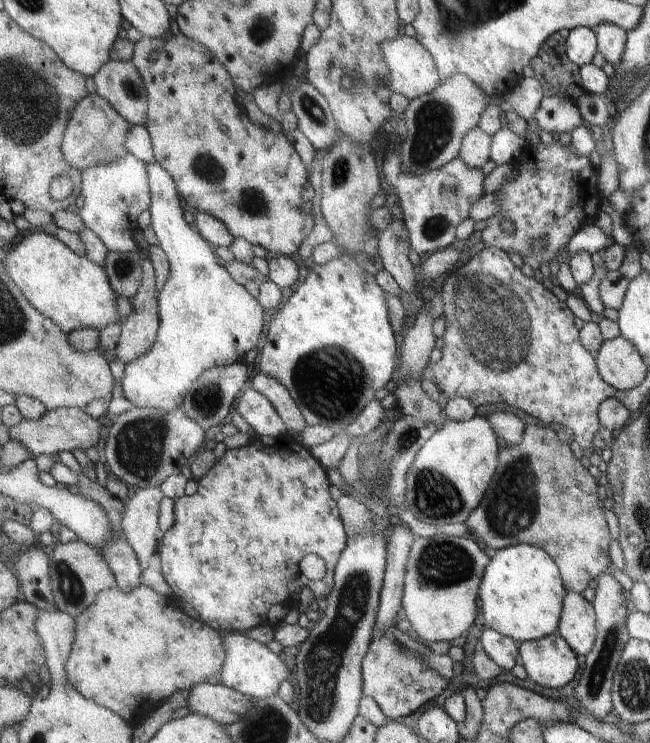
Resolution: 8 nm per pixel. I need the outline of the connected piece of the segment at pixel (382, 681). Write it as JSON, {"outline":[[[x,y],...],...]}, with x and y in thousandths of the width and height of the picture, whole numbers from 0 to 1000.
{"outline":[[[580,856],[572,864],[566,884],[558,892],[560,931],[585,948],[598,969],[612,969],[640,961],[652,948],[671,942],[686,931],[692,918],[637,878],[625,878],[622,869],[600,861],[598,857]]]}

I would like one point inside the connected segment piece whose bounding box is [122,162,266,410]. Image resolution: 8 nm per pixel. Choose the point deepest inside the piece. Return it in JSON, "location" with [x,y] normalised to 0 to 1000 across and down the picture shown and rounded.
{"location":[322,431]}

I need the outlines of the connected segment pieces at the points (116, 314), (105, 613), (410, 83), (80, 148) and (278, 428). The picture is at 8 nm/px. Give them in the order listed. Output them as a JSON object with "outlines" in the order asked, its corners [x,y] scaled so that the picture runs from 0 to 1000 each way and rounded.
{"outlines":[[[[60,308],[35,314],[12,347],[12,366],[42,401],[108,450],[126,441],[160,445],[163,439],[178,433],[191,436],[195,431],[185,423],[183,397],[165,363],[132,343],[118,342],[86,316],[69,315]]],[[[218,786],[212,789],[209,794],[195,797],[183,791],[172,791],[163,794],[148,808],[146,814],[135,818],[123,830],[117,832],[118,840],[118,859],[114,864],[114,873],[108,890],[105,891],[105,913],[109,914],[111,923],[117,926],[131,939],[140,941],[146,946],[152,946],[155,950],[165,952],[168,956],[177,957],[178,961],[194,968],[203,978],[212,978],[218,976],[222,970],[232,964],[245,952],[251,950],[252,945],[262,939],[271,931],[277,929],[295,929],[302,923],[315,919],[340,921],[342,907],[345,903],[345,891],[349,891],[349,871],[345,869],[343,853],[329,844],[323,844],[312,834],[302,834],[277,821],[274,816],[268,816],[265,810],[258,810],[258,802],[252,802],[237,794],[232,789]]],[[[617,47],[615,51],[597,54],[585,62],[591,67],[591,78],[600,89],[600,108],[597,108],[597,118],[606,121],[611,127],[626,131],[631,136],[665,127],[674,116],[682,112],[677,102],[674,86],[663,69],[658,67],[643,50],[631,51],[631,48]]],[[[138,127],[122,139],[115,153],[111,153],[97,198],[98,209],[105,218],[126,233],[135,231],[145,223],[172,221],[198,207],[195,190],[203,170],[158,128]]],[[[394,522],[382,524],[369,537],[365,550],[403,585],[422,590],[443,584],[442,569],[437,568],[425,546],[411,532]]]]}

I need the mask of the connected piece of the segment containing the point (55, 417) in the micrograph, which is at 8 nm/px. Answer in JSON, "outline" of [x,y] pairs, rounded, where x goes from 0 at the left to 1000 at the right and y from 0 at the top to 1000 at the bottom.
{"outline":[[[100,548],[75,553],[62,565],[37,563],[28,573],[14,576],[18,592],[37,595],[55,614],[88,611],[95,607],[114,608],[118,604],[142,606],[157,592],[157,571],[118,548]]]}

